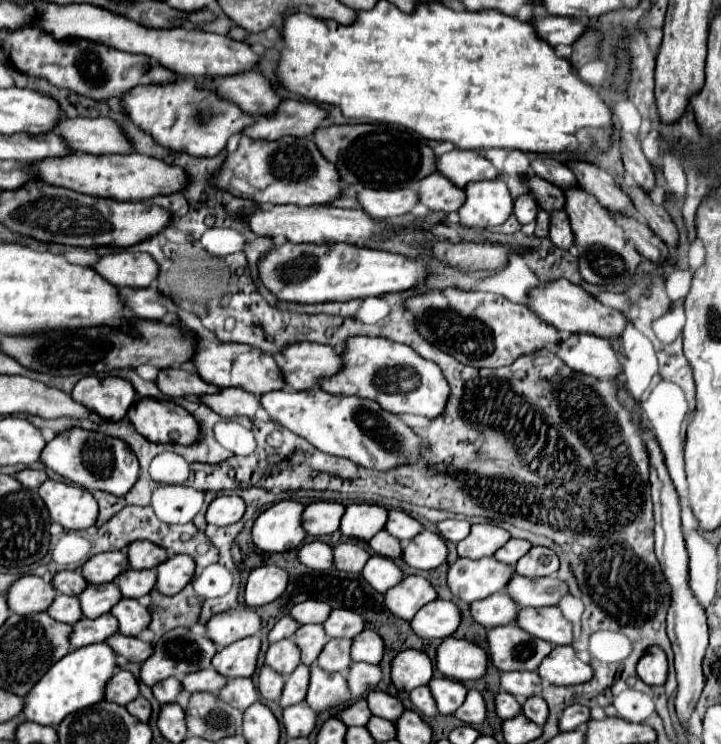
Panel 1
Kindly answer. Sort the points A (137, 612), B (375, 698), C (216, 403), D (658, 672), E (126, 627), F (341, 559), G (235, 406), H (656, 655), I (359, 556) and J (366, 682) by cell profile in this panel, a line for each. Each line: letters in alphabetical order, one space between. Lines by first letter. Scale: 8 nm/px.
A E
B
C G
D H
F I
J

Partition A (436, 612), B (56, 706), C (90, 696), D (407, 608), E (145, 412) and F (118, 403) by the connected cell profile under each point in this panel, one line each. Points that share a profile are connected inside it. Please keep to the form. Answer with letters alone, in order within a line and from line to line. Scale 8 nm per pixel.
A
B C
D
E
F

